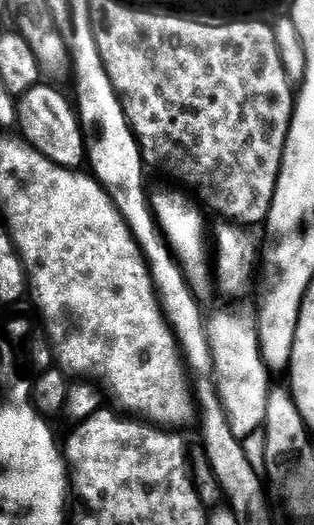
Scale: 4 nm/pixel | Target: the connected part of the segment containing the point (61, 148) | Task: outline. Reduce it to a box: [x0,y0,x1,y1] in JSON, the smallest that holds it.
[16,83,86,169]

